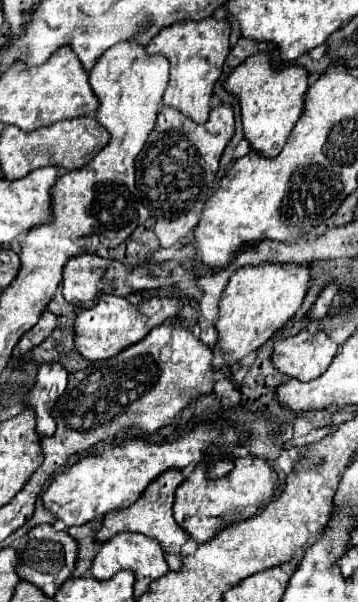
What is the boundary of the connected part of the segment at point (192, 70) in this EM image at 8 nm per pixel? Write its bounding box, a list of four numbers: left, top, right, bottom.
[147,18,231,124]

